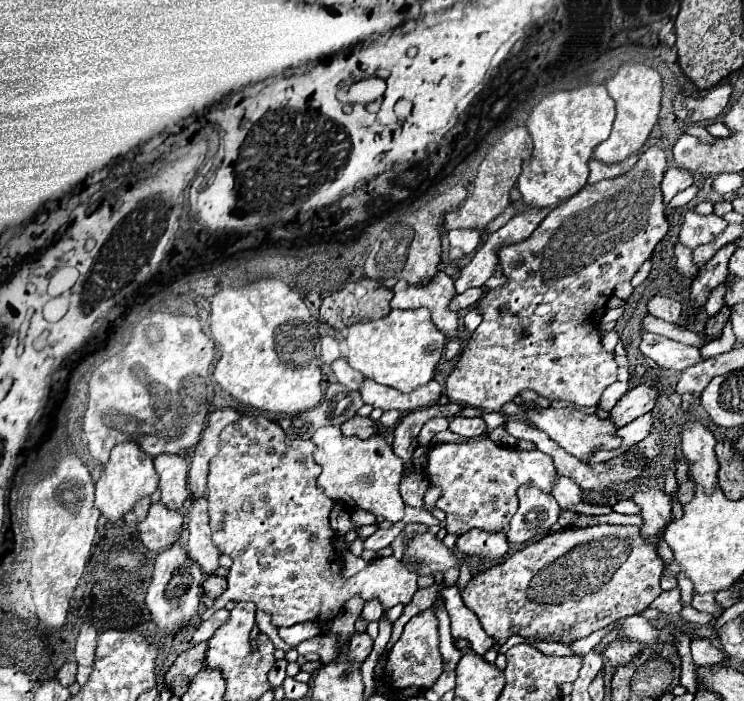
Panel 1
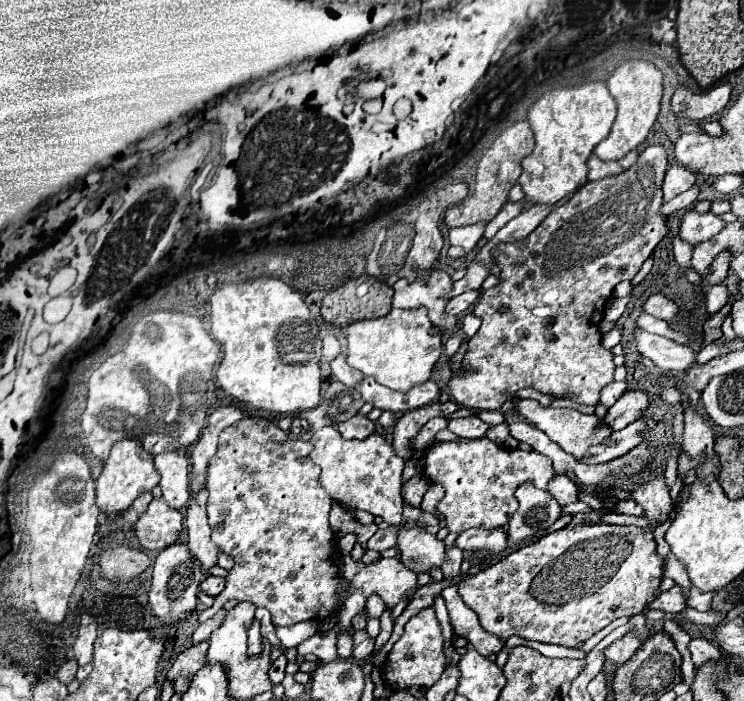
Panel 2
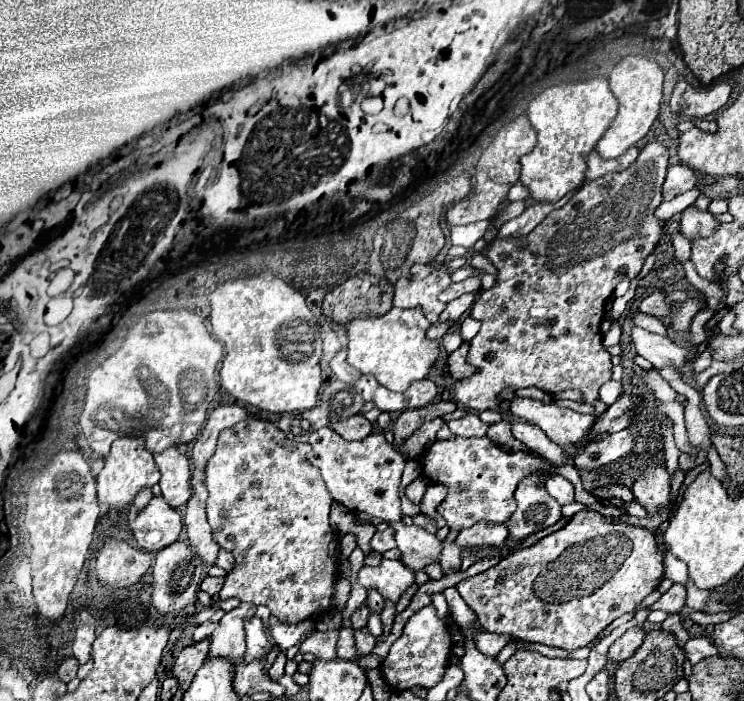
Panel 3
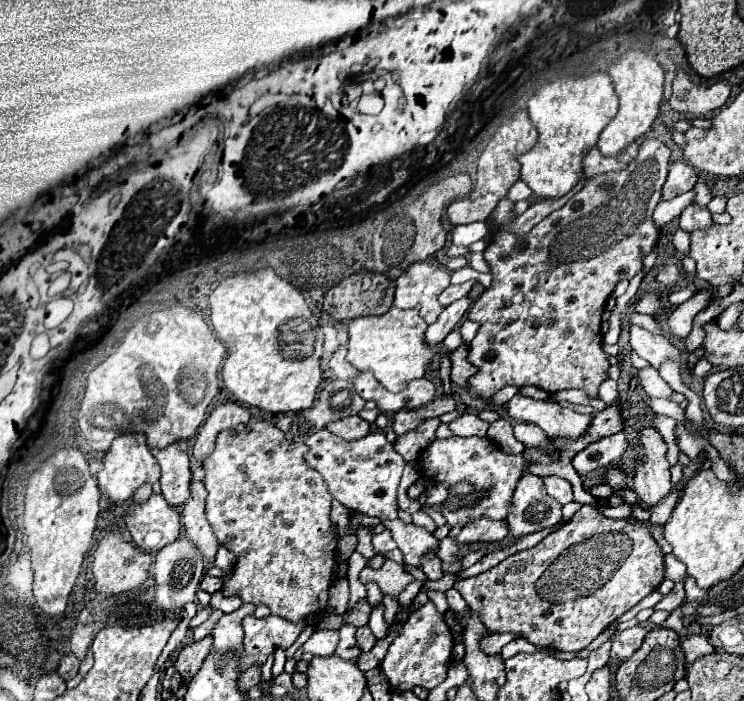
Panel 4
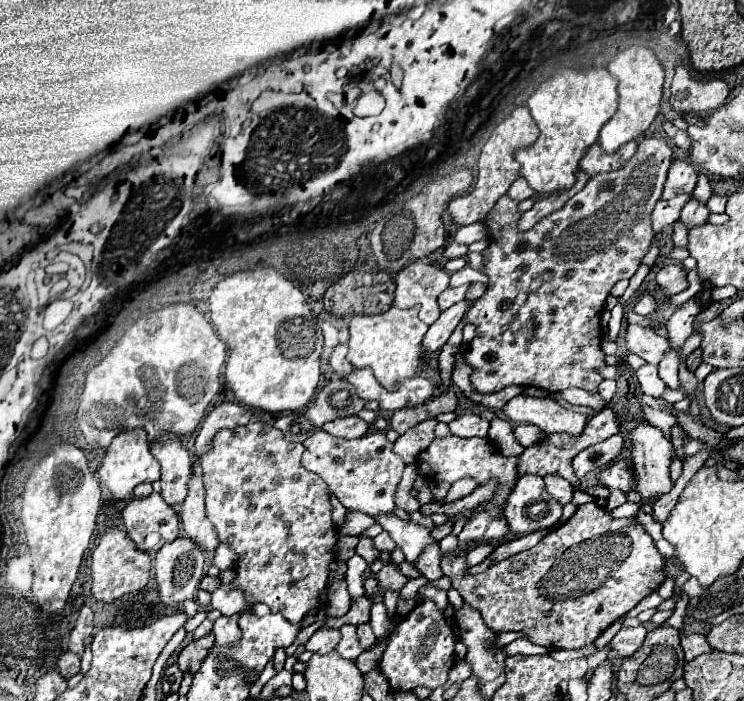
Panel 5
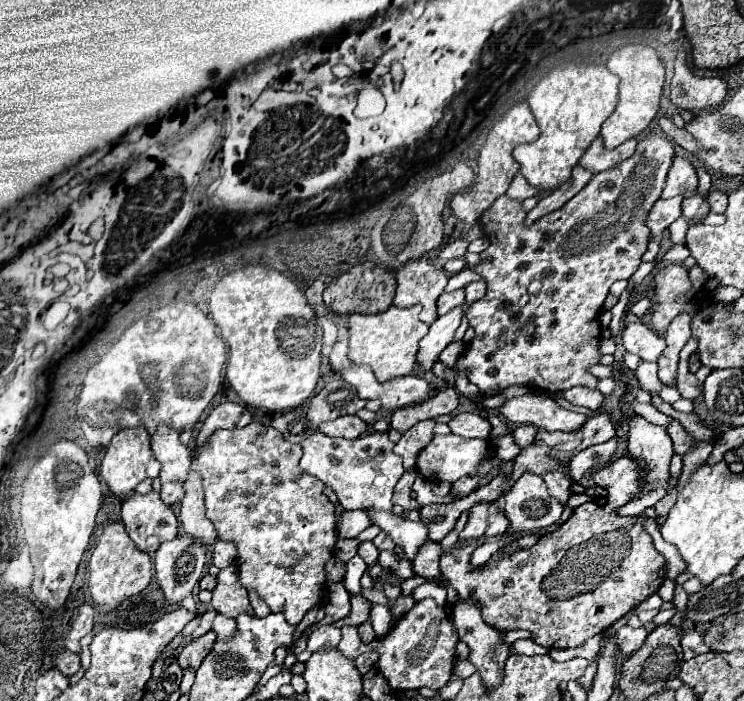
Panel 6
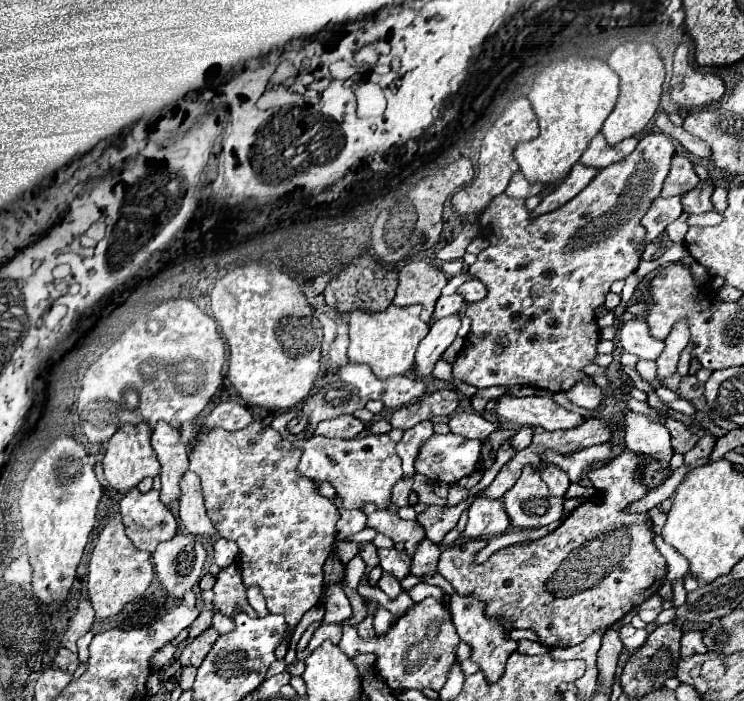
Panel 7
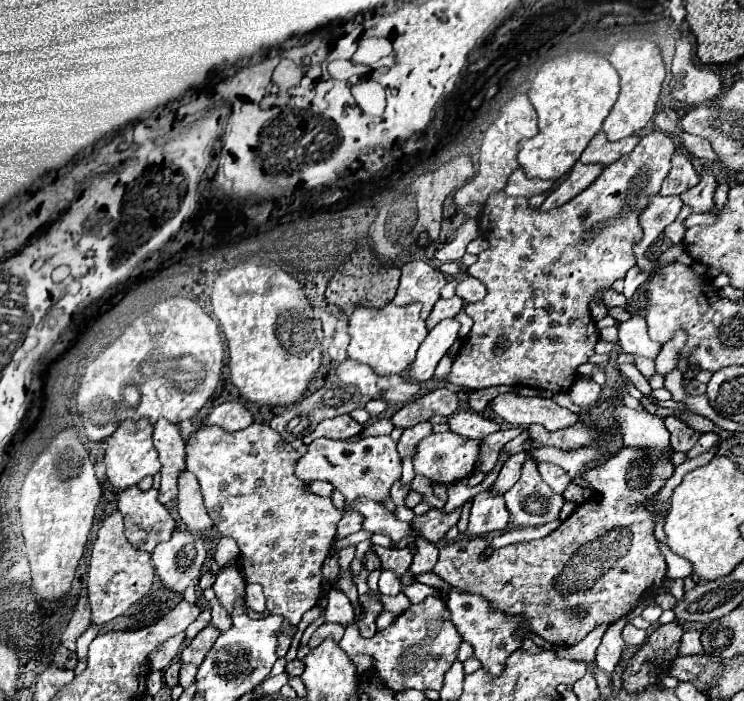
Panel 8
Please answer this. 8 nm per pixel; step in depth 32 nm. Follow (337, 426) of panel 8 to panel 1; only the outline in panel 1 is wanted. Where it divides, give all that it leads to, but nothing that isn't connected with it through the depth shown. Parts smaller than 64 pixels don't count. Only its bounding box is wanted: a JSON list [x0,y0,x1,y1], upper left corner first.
[340,416,378,438]

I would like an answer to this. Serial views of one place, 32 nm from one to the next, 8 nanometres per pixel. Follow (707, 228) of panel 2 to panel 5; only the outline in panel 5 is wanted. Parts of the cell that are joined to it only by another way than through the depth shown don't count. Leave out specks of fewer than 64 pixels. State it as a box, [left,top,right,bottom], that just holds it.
[680,198,710,228]

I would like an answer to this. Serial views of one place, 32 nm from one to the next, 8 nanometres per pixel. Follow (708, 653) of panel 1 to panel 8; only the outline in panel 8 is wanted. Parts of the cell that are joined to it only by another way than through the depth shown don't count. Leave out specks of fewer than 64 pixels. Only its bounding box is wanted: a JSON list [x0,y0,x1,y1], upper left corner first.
[680,630,702,656]

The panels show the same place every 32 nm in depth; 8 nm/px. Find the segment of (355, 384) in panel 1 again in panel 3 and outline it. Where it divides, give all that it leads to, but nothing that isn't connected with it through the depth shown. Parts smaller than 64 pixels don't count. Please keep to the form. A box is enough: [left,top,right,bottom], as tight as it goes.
[330,350,362,386]

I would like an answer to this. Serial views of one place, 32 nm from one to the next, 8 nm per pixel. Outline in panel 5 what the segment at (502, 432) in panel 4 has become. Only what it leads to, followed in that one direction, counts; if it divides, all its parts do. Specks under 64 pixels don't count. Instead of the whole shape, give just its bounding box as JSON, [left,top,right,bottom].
[488,418,524,456]

